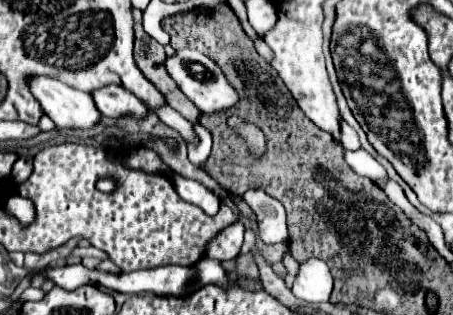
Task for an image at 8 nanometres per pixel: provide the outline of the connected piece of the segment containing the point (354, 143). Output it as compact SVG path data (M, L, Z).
M342 121L342 145L344 145L344 149L348 149L348 151L360 149L360 141L358 141L356 131L354 131L350 125L346 125L344 121Z

